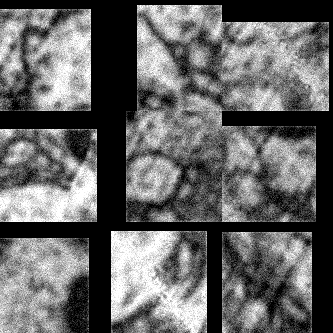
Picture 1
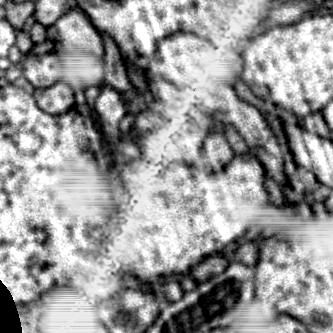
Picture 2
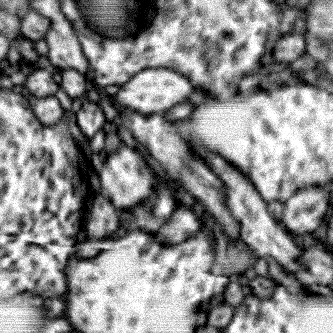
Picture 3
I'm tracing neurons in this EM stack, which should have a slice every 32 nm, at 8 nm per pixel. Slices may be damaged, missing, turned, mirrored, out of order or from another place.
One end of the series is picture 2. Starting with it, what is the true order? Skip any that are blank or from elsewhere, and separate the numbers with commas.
2, 3, 1

